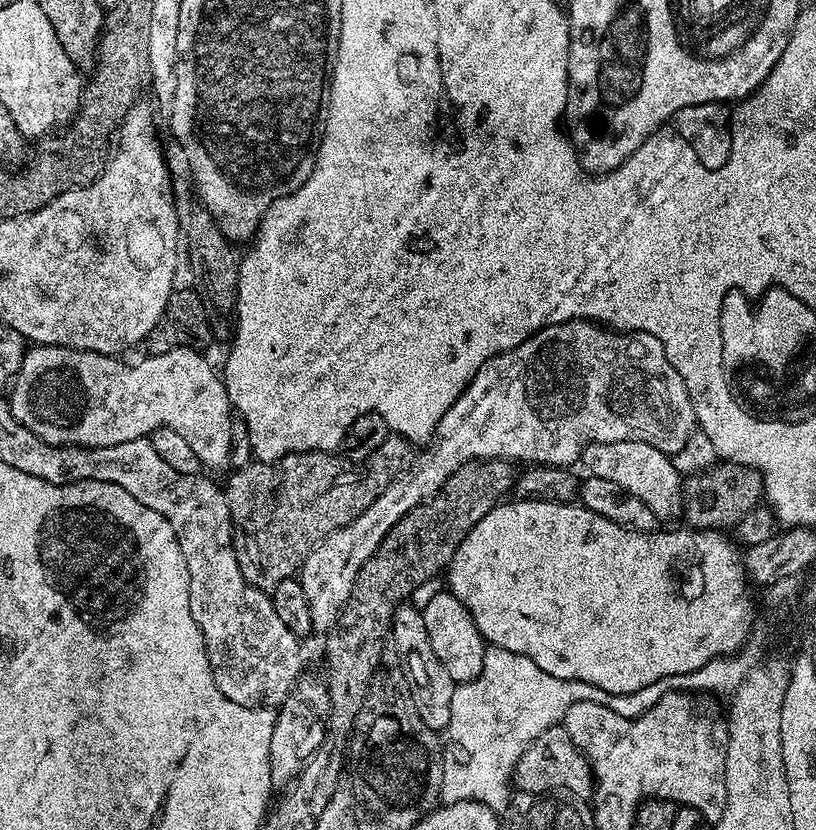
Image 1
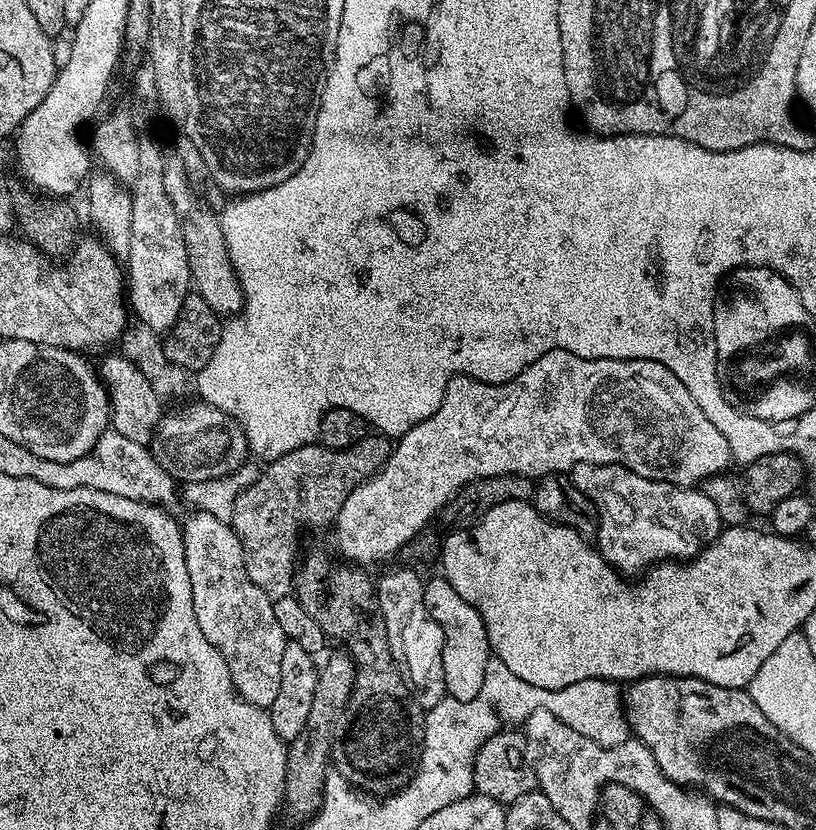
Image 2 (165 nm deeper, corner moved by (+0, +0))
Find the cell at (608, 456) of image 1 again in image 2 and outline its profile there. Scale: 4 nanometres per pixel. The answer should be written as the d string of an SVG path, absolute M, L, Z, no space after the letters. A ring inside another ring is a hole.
M575 464L570 479L595 505L598 550L604 561L621 574L640 574L661 562L687 562L713 544L722 531L718 506L695 487L679 488L642 478L642 474L634 474L620 464Z

